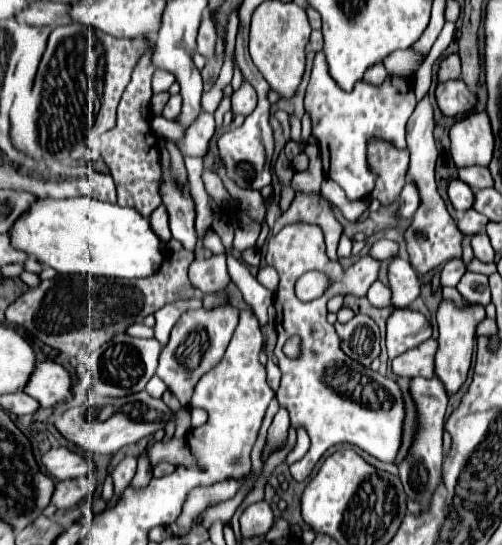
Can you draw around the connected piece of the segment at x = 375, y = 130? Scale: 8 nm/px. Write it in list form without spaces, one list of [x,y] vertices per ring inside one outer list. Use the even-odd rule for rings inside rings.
[[[317,53],[311,81],[305,95],[305,111],[311,117],[311,133],[319,143],[323,171],[329,173],[347,195],[347,199],[363,199],[373,191],[377,175],[369,171],[365,147],[369,139],[383,139],[397,149],[405,149],[405,123],[415,109],[413,83],[401,77],[387,77],[381,87],[359,81],[351,93],[345,93],[327,73],[325,55]]]

